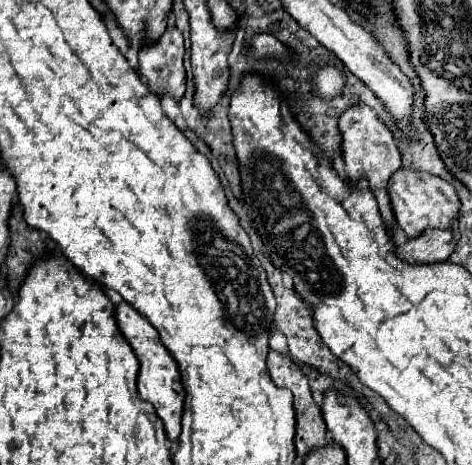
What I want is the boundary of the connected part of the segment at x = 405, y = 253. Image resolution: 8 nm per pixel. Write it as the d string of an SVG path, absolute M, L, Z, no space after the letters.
M433 229L397 247L397 257L405 263L443 263L455 249L455 229Z

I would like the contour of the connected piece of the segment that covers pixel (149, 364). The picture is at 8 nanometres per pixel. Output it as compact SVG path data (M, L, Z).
M121 301L115 307L115 313L117 313L117 325L123 337L129 341L129 345L133 347L139 359L137 393L143 401L149 401L155 407L157 415L163 419L167 437L171 441L177 441L177 431L181 431L181 411L183 411L183 399L185 399L185 389L181 387L181 375L177 371L177 363L159 341L159 335L153 329L153 325L139 311L135 311L127 301Z

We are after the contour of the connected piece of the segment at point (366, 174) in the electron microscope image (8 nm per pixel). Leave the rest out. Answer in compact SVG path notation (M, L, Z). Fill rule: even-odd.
M355 105L349 111L345 111L339 119L339 129L343 131L343 161L345 161L345 173L347 173L349 183L355 185L361 179L367 179L369 189L373 191L373 195L379 203L379 211L383 215L385 227L387 227L389 233L393 233L395 215L393 215L393 209L391 209L391 197L387 193L387 185L389 185L391 177L403 167L401 153L395 145L393 133L365 105Z

